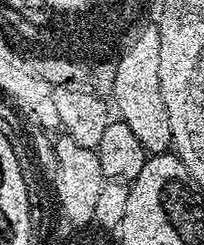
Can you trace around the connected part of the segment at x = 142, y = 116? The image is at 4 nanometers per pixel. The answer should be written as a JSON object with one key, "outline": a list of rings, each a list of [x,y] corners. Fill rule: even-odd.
{"outline":[[[159,27],[139,29],[135,33],[135,39],[120,54],[118,62],[118,74],[115,75],[116,89],[110,97],[111,103],[118,111],[119,119],[130,126],[130,130],[142,142],[145,153],[164,154],[172,148],[172,131],[170,130],[170,113],[166,110],[166,102],[162,102],[162,82],[158,82],[158,50],[160,49]]]}

